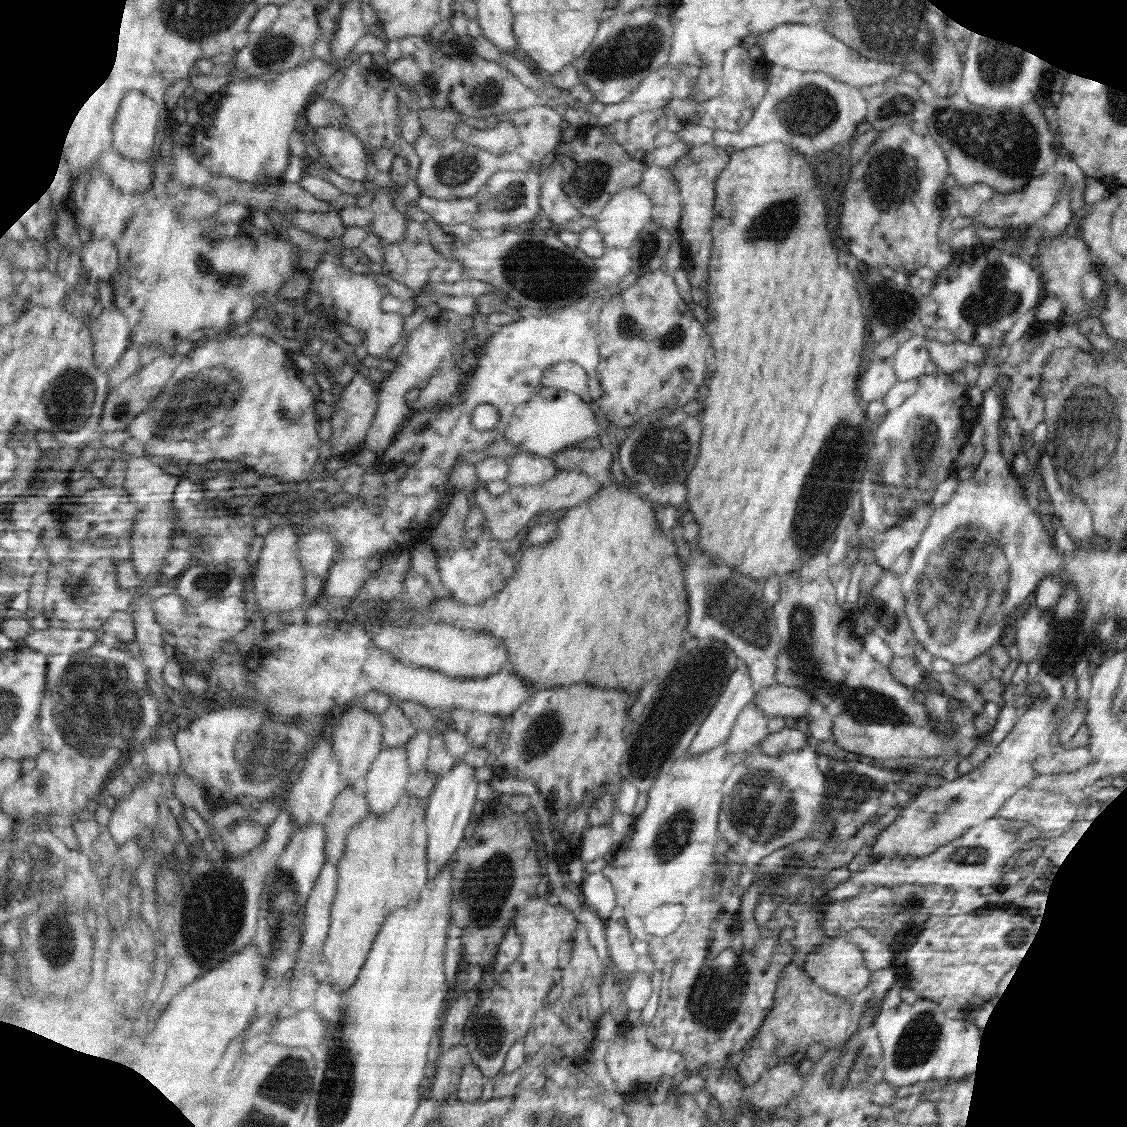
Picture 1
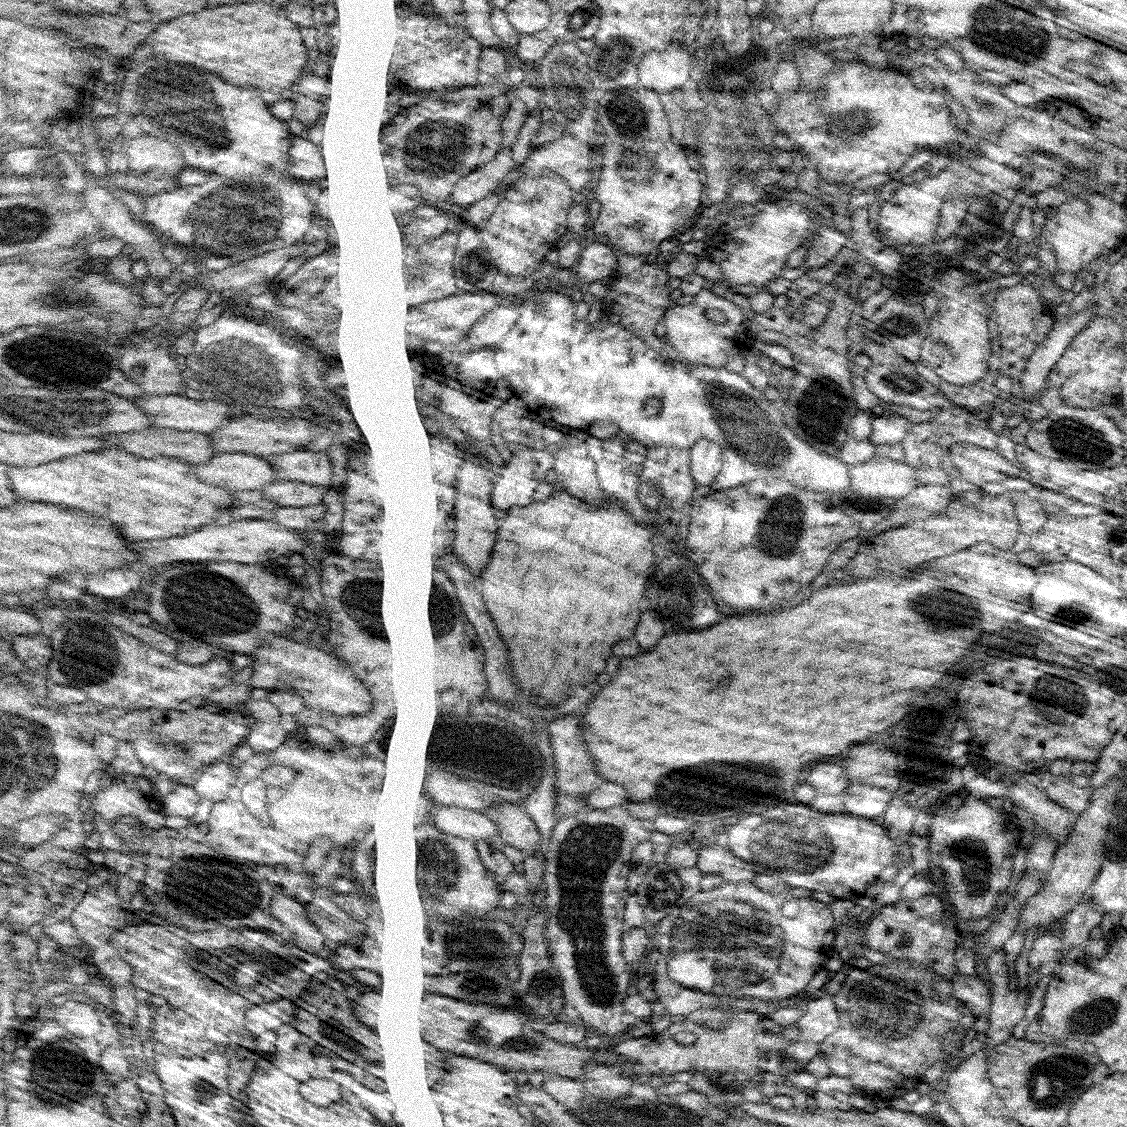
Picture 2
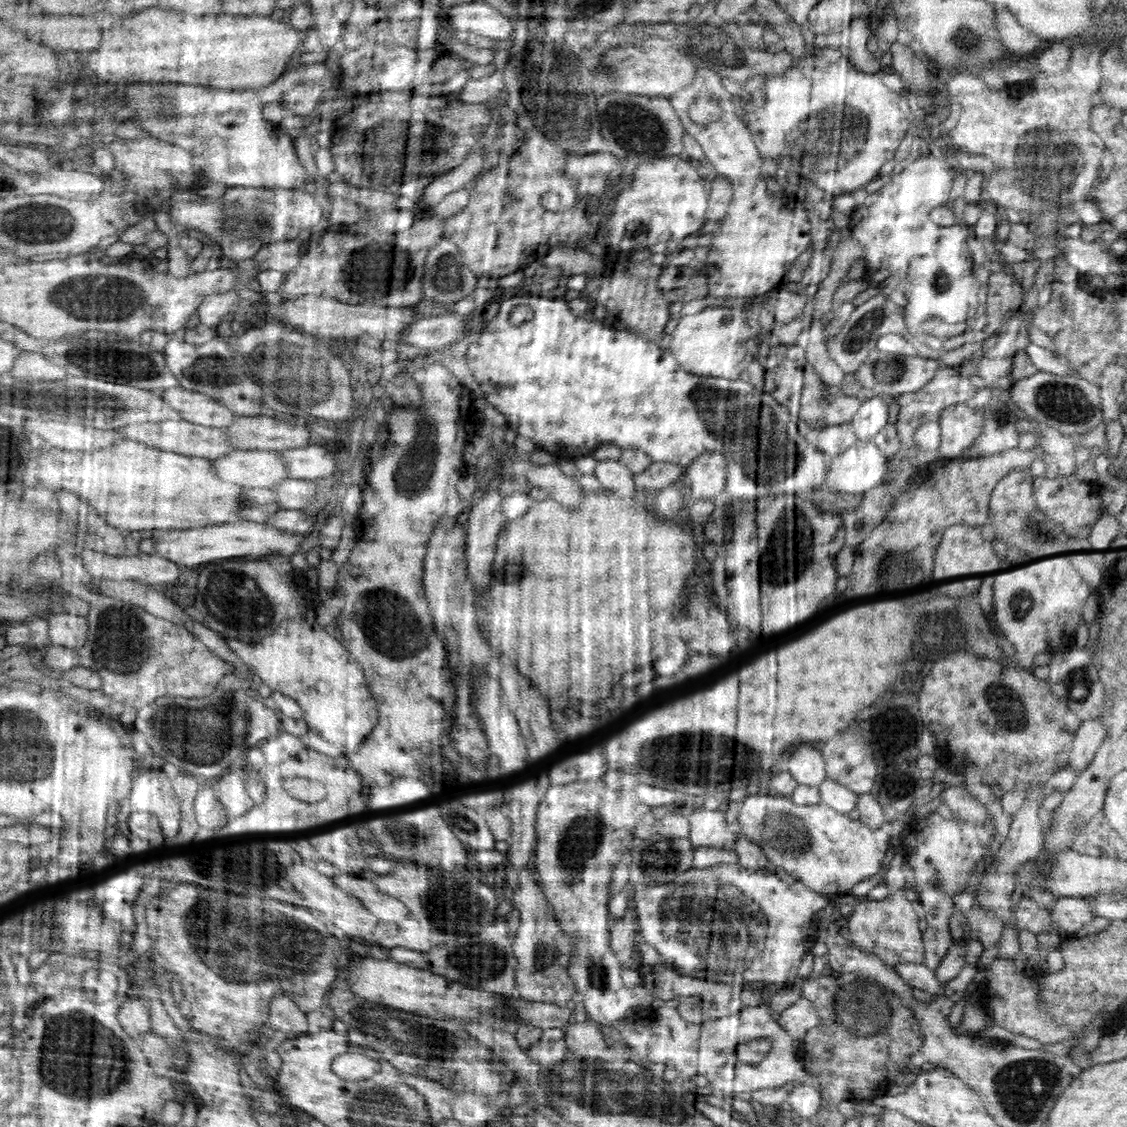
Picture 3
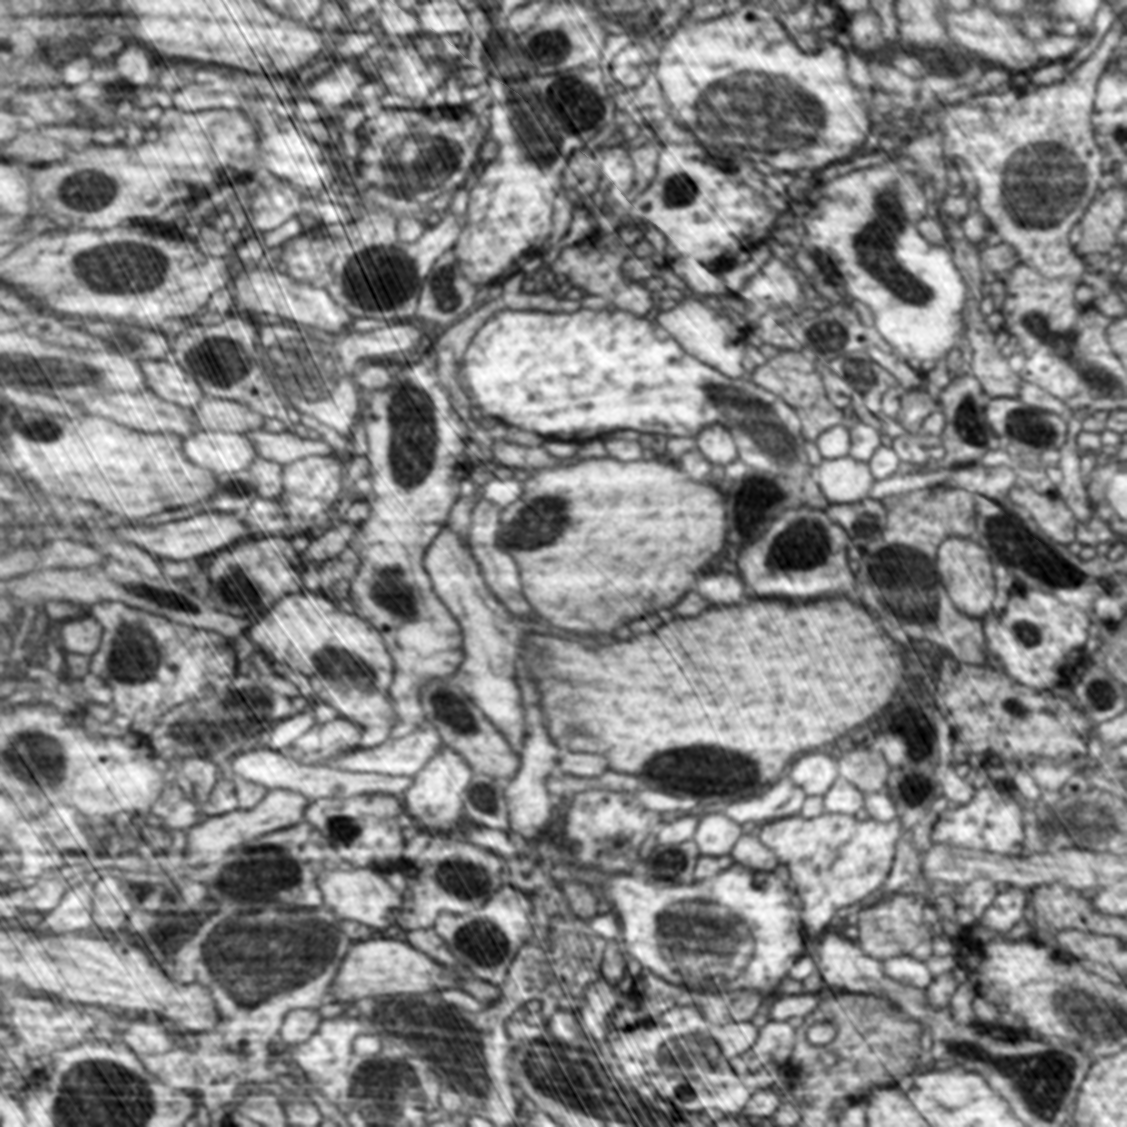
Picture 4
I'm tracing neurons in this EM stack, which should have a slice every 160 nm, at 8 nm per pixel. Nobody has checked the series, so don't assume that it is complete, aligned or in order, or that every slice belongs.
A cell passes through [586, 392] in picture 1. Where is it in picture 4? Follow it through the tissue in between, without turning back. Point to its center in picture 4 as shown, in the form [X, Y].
[718, 445]

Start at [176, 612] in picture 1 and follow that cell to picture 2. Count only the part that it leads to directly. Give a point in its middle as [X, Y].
[420, 232]

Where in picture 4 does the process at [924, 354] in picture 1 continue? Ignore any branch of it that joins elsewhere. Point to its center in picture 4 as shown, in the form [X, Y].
[842, 797]

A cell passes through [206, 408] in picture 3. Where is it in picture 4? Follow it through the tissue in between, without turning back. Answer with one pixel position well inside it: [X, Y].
[173, 382]

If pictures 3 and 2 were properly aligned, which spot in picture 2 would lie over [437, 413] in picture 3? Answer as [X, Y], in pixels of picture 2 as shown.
[464, 408]

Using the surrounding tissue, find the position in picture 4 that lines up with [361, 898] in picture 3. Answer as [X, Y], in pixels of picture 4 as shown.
[376, 887]

